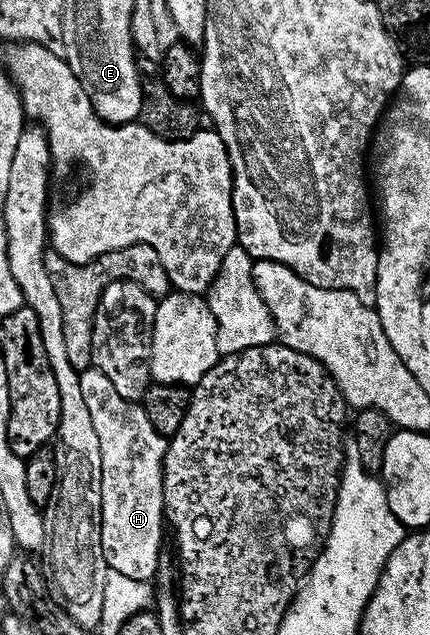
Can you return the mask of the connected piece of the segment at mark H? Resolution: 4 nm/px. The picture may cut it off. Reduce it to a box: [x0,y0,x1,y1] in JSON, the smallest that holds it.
[79,367,168,582]

